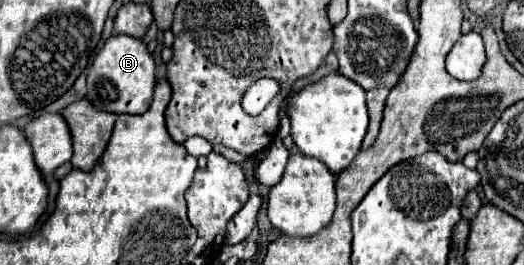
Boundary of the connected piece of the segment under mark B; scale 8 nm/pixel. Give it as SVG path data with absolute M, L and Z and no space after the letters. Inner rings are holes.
M113 34L97 52L87 74L87 98L99 110L113 114L143 114L155 88L155 62L147 44L139 38Z

